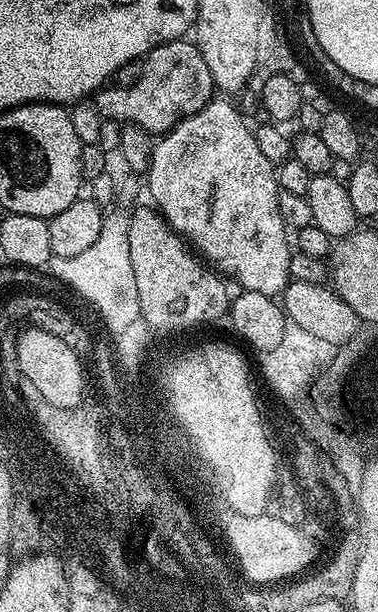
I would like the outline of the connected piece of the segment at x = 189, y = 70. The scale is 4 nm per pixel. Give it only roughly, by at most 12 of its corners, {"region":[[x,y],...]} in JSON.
{"region":[[181,37],[160,43],[130,88],[96,92],[105,120],[152,137],[214,98],[210,65]]}

